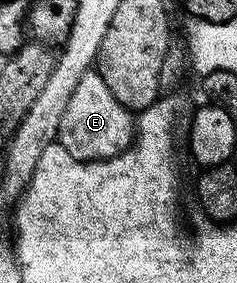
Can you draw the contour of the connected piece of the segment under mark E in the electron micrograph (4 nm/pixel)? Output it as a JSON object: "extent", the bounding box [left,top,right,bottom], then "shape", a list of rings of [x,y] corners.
{"extent":[57,69,136,162],"shape":[[[95,69],[86,70],[62,114],[57,132],[59,145],[64,146],[66,152],[74,156],[74,160],[94,162],[117,158],[131,147],[135,137],[136,118],[133,111],[114,100],[114,92],[106,88],[106,80],[102,80],[102,76]]]}

